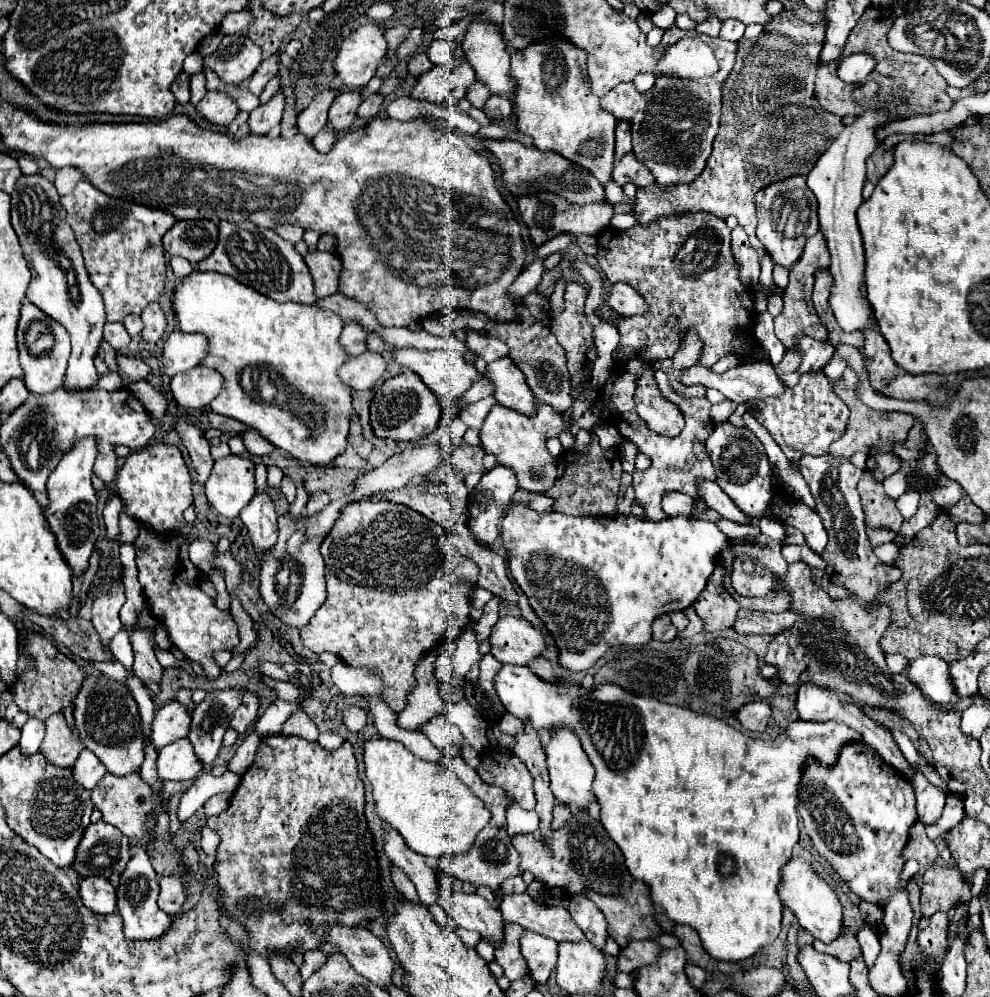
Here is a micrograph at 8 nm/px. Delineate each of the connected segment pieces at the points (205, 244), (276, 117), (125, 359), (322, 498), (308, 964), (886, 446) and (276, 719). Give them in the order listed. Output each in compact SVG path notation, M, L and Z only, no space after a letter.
M180 220L164 236L164 250L198 264L208 258L218 244L218 224L214 220Z
M278 92L276 96L272 96L272 100L264 106L258 106L256 110L250 112L250 134L270 134L270 130L274 126L280 124L282 120L282 110L284 110L284 96Z
M118 354L116 362L118 362L118 372L124 382L124 388L128 388L132 382L147 380L151 374L151 368L148 368L148 364L140 358L130 358L130 356Z
M314 492L314 494L310 494L310 500L306 504L306 514L320 512L328 502L330 502L330 496L326 492Z
M308 950L304 954L304 964L302 964L302 980L306 980L312 972L316 972L324 964L326 954L320 950Z
M844 370L842 378L838 382L838 388L834 388L834 392L850 408L850 424L848 424L848 430L844 432L844 436L830 444L828 454L830 456L846 456L846 458L850 458L856 452L864 452L866 456L874 456L874 454L880 454L880 452L892 452L892 446L896 442L904 442L906 440L910 428L914 426L914 418L910 414L902 414L902 412L870 410L868 406L864 406L856 398L854 386L856 386L856 374L852 370Z
M274 702L268 706L268 710L256 720L254 730L258 732L258 736L272 736L272 734L280 734L282 724L290 718L290 714L294 714L300 708L298 702Z

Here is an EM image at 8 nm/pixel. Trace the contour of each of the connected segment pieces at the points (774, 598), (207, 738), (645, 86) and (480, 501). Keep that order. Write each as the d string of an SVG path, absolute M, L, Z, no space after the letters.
M732 588L728 592L734 596L734 600L740 604L740 608L748 610L760 610L760 612L784 612L788 610L788 594L784 592L770 592L764 598L742 598Z
M244 688L214 690L208 692L206 698L196 706L188 738L196 750L196 756L206 766L210 766L212 760L216 758L222 746L222 736L232 720L234 710L242 704L244 692L246 692Z
M638 74L632 82L634 82L634 86L640 90L640 92L646 92L646 90L650 90L652 88L652 84L654 84L654 80L656 80L656 76L654 74Z
M496 464L480 478L468 502L470 530L478 542L488 546L500 536L498 522L502 522L504 510L510 506L510 498L516 490L516 474L508 466Z

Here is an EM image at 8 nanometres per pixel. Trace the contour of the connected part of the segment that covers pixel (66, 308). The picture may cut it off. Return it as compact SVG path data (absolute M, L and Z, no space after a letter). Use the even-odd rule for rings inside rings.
M22 174L20 176L20 180L16 182L16 190L12 192L12 224L14 224L16 234L20 236L24 258L28 260L28 266L30 266L30 272L32 272L32 282L28 286L26 298L32 304L36 304L40 310L44 310L48 316L52 316L56 322L64 324L66 330L70 332L70 338L72 338L72 354L70 354L70 360L68 360L68 372L66 372L64 386L66 388L94 386L96 380L98 380L98 374L96 374L96 368L94 368L94 358L96 358L98 346L102 342L102 328L104 328L104 322L106 322L104 302L100 298L100 292L92 286L92 282L88 278L88 272L84 268L84 258L80 254L80 246L74 240L72 228L66 222L66 214L64 214L64 208L60 204L60 196L58 196L54 184L48 178L44 178L40 174L34 174L34 176L24 176ZM34 192L52 206L52 212L54 212L52 246L72 262L72 268L68 272L62 270L58 260L52 258L46 252L44 244L40 242L40 236L30 232L24 226L20 210L22 210L24 202L30 202L30 198L34 198Z

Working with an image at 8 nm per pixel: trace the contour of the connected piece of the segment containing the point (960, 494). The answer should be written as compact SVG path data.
M942 476L940 486L936 486L936 490L932 490L932 500L940 506L940 508L950 508L956 502L960 502L964 498L964 490L960 484L948 480L946 476Z

